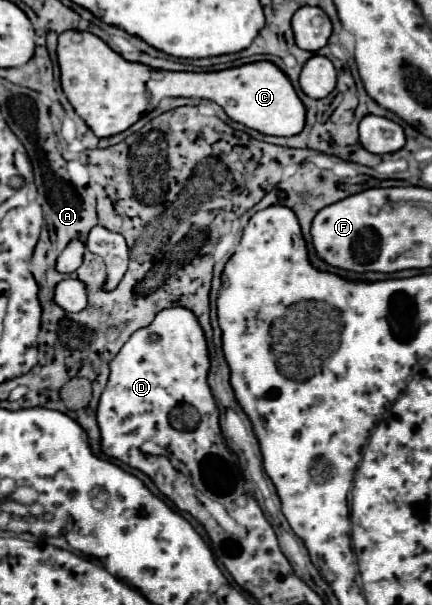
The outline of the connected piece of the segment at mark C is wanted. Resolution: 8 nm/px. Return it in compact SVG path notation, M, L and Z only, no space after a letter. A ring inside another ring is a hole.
M75 30L59 36L57 62L67 100L99 138L127 130L163 98L177 96L213 100L231 120L267 136L295 136L305 126L303 102L297 98L289 78L271 62L251 62L221 72L165 72L127 62L95 34ZM229 100L235 104L229 104Z

